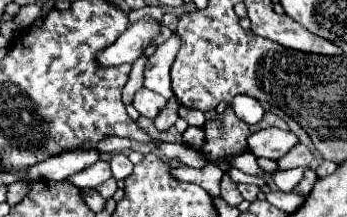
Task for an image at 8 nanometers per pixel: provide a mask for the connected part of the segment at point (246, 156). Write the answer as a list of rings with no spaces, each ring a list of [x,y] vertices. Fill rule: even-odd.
[[[243,153],[243,155],[237,155],[235,159],[231,159],[231,165],[241,169],[243,173],[249,173],[249,175],[257,175],[261,173],[263,169],[257,165],[257,159],[253,153]]]

